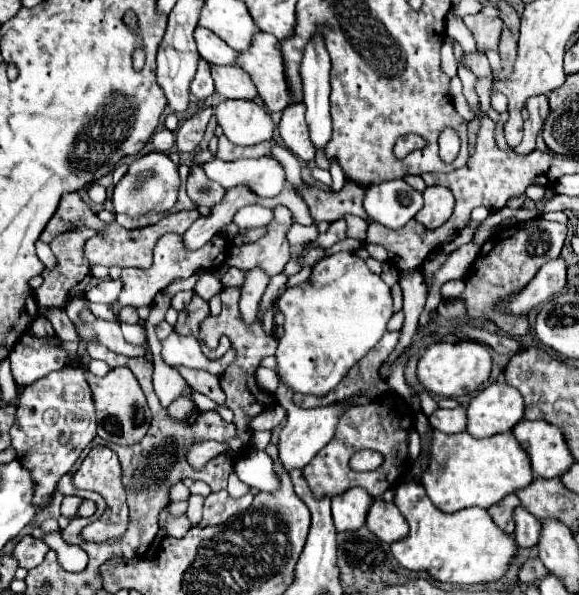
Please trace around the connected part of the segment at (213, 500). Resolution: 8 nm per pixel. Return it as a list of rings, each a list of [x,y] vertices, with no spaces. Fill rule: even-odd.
[[[220,491],[220,493],[210,493],[204,501],[204,515],[200,521],[200,527],[208,527],[208,525],[218,525],[224,523],[226,519],[230,519],[232,515],[246,511],[252,503],[252,493],[246,493],[238,499],[230,497],[228,491]]]

